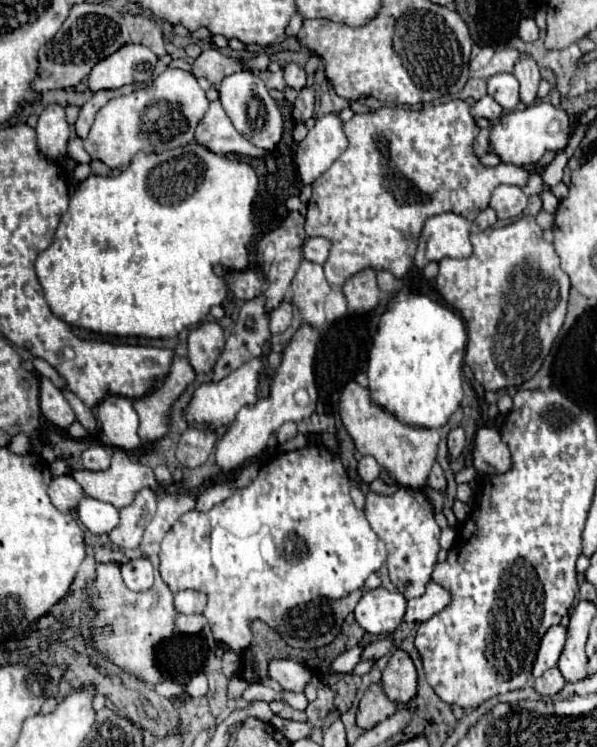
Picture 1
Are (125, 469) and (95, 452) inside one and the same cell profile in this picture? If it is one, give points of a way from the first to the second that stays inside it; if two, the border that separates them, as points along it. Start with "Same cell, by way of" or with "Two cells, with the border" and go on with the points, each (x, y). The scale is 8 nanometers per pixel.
Two cells, with the border (84, 469), (90, 471), (107, 471), (108, 467), (110, 467), (112, 451)

